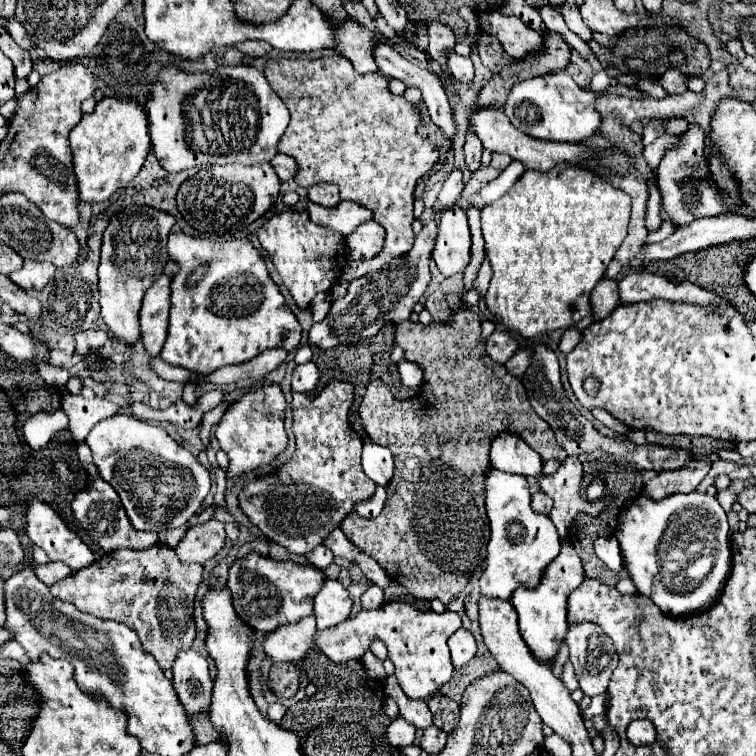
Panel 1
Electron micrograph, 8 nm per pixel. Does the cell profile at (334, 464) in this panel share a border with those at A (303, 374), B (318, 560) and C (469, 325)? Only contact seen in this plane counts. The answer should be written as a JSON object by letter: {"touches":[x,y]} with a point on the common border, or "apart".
{"A":{"touches":[303,392]},"B":{"touches":[312,549]},"C":{"touches":[345,517]}}

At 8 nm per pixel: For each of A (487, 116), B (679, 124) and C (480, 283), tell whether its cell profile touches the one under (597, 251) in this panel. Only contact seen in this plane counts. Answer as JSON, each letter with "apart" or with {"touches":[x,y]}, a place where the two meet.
{"A":{"touches":[556,166]},"B":"apart","C":{"touches":[491,276]}}

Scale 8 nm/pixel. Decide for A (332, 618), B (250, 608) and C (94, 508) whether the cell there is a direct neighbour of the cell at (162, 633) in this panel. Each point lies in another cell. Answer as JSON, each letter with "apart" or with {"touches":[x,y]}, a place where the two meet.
{"A":"apart","B":"apart","C":{"touches":[132,548]}}

